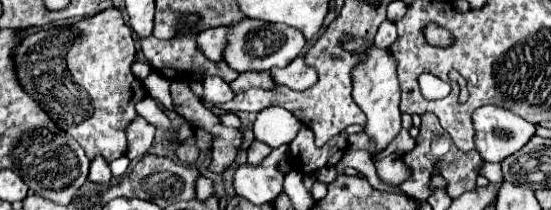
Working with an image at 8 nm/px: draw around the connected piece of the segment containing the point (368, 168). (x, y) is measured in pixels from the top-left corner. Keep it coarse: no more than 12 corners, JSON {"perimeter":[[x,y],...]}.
{"perimeter":[[347,151],[337,169],[355,167],[379,189],[404,194],[399,187],[381,183],[367,151]]}

